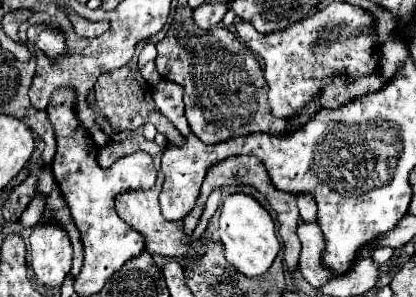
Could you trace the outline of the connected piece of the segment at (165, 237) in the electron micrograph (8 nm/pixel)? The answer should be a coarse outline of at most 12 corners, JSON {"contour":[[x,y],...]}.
{"contour":[[161,170],[149,190],[121,192],[115,210],[147,252],[187,258],[191,236],[159,208]]}

